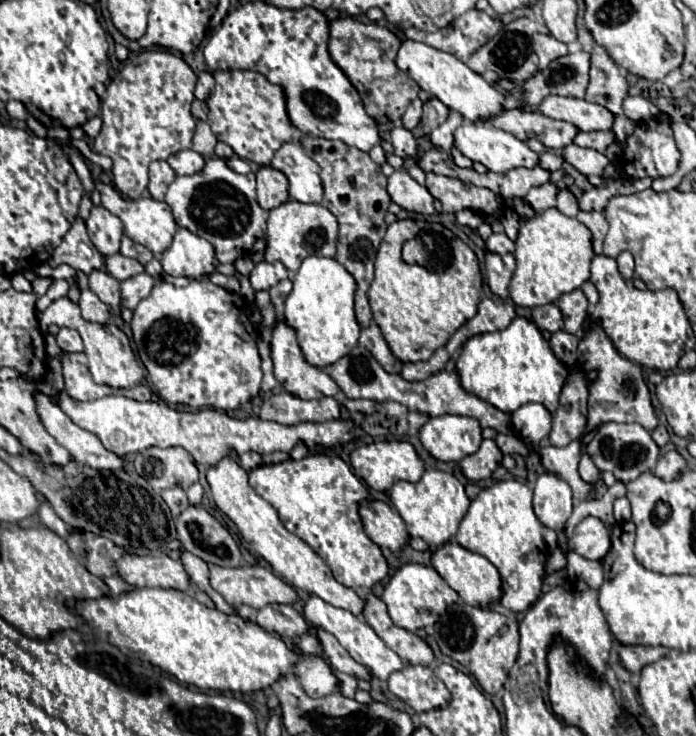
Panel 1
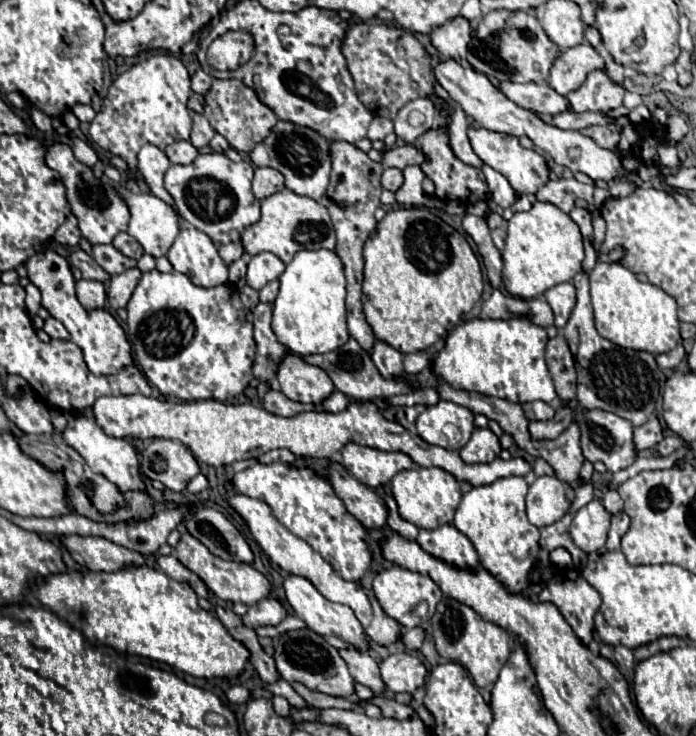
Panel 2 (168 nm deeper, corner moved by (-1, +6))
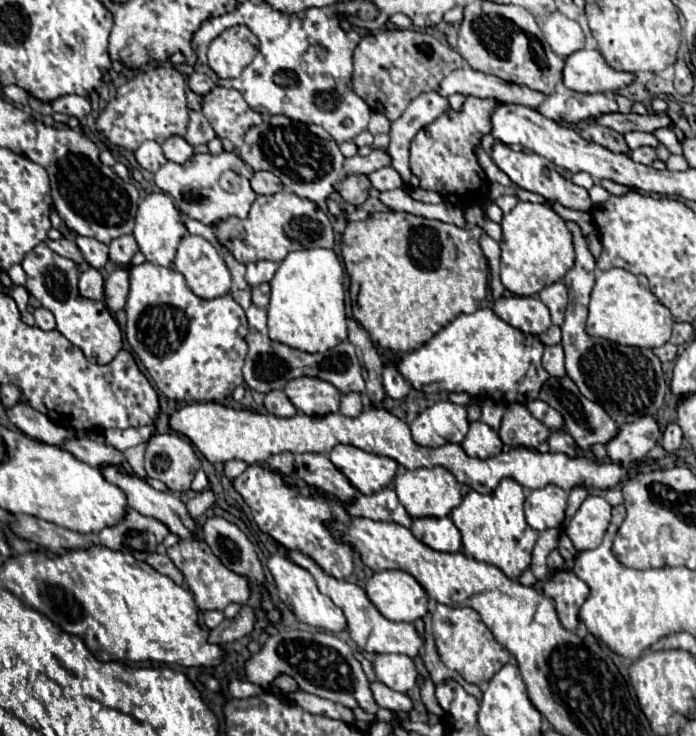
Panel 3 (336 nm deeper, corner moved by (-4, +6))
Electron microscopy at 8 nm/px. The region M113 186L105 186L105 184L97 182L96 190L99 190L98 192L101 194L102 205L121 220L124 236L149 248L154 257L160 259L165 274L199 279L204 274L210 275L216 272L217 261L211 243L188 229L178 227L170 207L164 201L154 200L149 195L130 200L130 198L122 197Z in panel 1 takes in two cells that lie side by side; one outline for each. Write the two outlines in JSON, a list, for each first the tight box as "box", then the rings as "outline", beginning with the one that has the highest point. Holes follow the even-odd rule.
[{"box":[97,182,178,257],"outline":[[[97,182],[97,189],[101,194],[102,205],[121,220],[124,227],[124,236],[131,238],[133,242],[141,244],[151,250],[154,257],[160,257],[165,249],[171,246],[174,234],[178,230],[177,222],[173,219],[173,213],[170,207],[160,200],[154,200],[149,195],[145,195],[135,200],[124,198],[114,185],[105,186],[101,182]]]},{"box":[159,227,216,279],"outline":[[[178,227],[171,246],[159,257],[161,266],[165,274],[169,276],[185,277],[190,279],[199,279],[202,275],[210,275],[216,272],[216,256],[215,250],[211,243],[207,242],[205,238],[193,234],[188,229]]]}]

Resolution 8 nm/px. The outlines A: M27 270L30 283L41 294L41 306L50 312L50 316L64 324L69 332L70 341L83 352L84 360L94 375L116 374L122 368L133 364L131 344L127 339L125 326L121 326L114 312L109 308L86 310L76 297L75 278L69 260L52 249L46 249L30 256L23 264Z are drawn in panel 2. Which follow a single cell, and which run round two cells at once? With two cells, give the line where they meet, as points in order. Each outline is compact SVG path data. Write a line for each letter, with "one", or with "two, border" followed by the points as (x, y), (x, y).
A: one

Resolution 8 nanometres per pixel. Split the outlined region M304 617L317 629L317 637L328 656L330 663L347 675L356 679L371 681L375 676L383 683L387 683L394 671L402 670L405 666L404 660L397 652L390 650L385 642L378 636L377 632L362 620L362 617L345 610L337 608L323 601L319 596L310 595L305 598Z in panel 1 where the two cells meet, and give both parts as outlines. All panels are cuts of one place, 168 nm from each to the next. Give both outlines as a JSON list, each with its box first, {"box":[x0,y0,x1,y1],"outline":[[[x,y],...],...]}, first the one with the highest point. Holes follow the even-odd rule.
[{"box":[303,596,406,683],"outline":[[[307,596],[305,601],[303,615],[306,621],[311,622],[313,627],[320,627],[333,634],[355,662],[369,669],[371,678],[375,679],[375,676],[377,676],[379,680],[383,680],[383,683],[387,683],[392,672],[402,670],[402,667],[405,666],[406,663],[399,657],[399,654],[394,650],[390,650],[377,632],[365,620],[362,620],[362,617],[355,616],[355,614],[344,608],[332,606],[319,596]]]},{"box":[316,627,372,680],"outline":[[[316,627],[316,629],[316,638],[320,640],[325,655],[328,656],[331,661],[330,663],[336,670],[351,675],[352,677],[354,676],[356,679],[372,680],[369,669],[358,662],[355,662],[349,655],[349,652],[341,646],[340,642],[337,641],[337,638],[334,637],[333,634],[320,627]]]}]

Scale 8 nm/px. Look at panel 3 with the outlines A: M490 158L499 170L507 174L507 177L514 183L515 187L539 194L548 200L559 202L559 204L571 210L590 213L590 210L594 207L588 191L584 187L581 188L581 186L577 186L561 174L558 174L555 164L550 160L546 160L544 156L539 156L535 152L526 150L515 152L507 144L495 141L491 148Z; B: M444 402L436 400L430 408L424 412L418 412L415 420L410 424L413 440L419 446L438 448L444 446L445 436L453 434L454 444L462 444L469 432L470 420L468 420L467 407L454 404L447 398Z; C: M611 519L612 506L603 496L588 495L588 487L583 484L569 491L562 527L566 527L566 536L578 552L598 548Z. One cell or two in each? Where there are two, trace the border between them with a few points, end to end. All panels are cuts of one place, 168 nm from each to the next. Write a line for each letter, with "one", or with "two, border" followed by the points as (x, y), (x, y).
A: one
B: one
C: two, border (588, 495), (570, 517), (566, 527)

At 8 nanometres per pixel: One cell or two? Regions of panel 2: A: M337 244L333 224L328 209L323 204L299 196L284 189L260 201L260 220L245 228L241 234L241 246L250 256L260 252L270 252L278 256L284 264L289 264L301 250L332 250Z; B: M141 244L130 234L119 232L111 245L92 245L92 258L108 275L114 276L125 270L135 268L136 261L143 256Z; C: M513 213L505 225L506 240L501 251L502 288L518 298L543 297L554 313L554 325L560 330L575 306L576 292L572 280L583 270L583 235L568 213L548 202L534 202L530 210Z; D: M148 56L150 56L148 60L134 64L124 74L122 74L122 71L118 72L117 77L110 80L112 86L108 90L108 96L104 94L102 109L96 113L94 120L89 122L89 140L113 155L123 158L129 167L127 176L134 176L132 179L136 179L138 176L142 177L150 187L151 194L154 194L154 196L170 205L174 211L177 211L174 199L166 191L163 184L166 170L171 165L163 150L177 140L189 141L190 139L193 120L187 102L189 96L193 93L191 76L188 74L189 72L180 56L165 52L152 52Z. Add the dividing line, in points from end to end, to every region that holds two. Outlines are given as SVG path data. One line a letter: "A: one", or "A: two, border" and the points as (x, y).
A: one
B: two, border (110, 245), (113, 245), (135, 261)
C: two, border (571, 281), (563, 281), (552, 285), (542, 296)
D: two, border (162, 150), (153, 143), (147, 142), (137, 152), (136, 171), (139, 175)

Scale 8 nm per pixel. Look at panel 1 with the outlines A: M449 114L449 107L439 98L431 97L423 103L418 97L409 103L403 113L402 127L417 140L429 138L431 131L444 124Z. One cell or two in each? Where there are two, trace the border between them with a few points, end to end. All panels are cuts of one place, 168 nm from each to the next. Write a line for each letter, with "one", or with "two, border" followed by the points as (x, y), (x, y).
A: two, border (424, 103), (421, 106), (421, 117), (418, 124), (409, 130)

